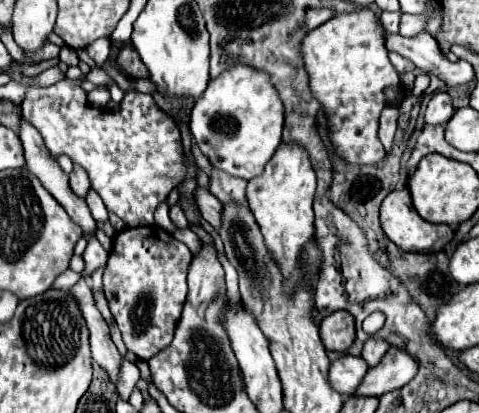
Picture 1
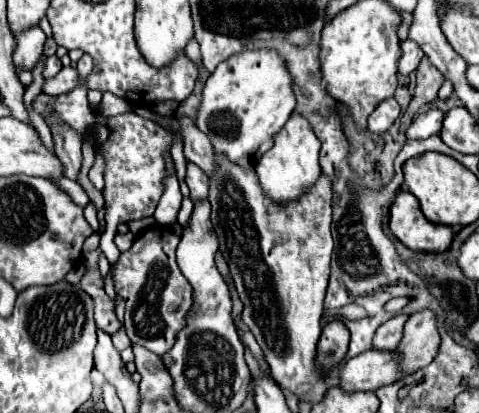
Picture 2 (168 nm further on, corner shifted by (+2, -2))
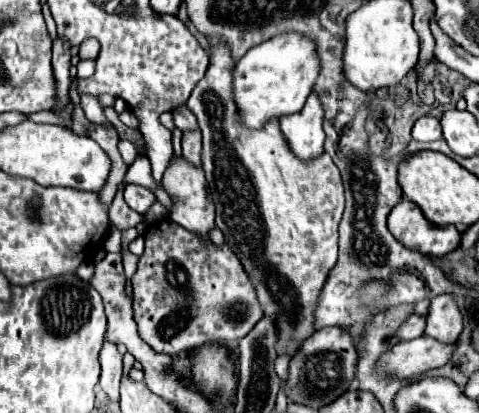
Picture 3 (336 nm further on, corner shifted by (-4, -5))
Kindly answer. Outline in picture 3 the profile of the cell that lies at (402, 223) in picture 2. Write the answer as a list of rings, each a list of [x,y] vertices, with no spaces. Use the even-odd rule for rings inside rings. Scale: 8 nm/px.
[[[402,200],[388,216],[388,230],[406,248],[424,256],[442,258],[460,246],[456,226],[434,226],[410,200]]]

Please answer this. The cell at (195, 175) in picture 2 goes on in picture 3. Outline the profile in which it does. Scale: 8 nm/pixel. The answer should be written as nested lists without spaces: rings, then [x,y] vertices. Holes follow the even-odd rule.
[[[200,130],[184,132],[182,136],[182,154],[194,166],[200,166],[200,152],[202,152],[202,134]]]

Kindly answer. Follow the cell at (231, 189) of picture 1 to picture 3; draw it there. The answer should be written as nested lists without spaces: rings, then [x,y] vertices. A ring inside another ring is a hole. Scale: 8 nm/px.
[[[178,106],[172,110],[172,118],[174,118],[174,124],[176,128],[180,128],[182,132],[186,130],[196,130],[198,128],[198,122],[194,118],[194,114],[188,110],[188,106]]]

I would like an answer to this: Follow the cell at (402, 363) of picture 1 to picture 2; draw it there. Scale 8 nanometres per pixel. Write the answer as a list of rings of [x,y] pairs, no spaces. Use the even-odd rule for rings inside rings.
[[[422,311],[418,315],[410,315],[402,341],[396,351],[400,355],[400,371],[404,377],[416,373],[418,369],[432,363],[440,345],[440,335],[436,331],[436,319],[432,311]]]

